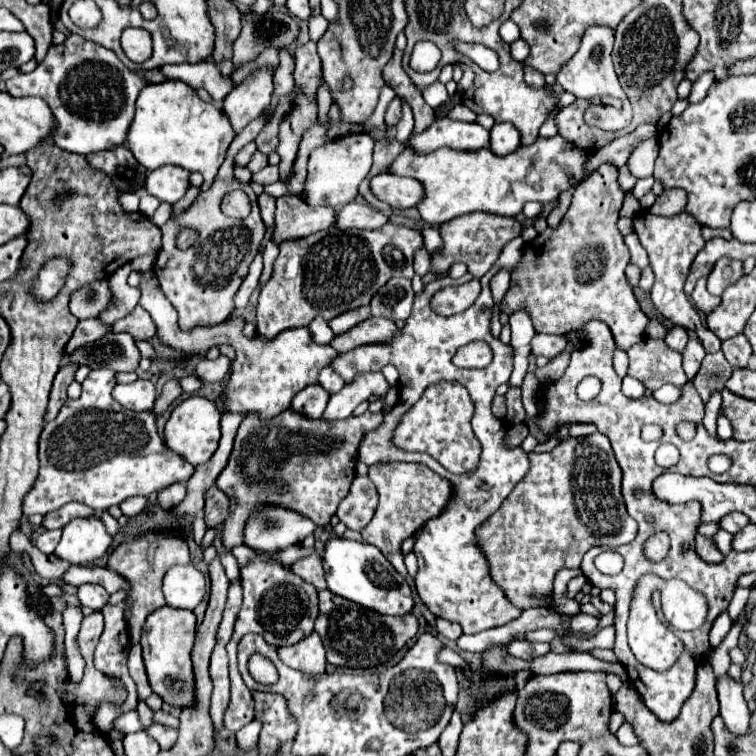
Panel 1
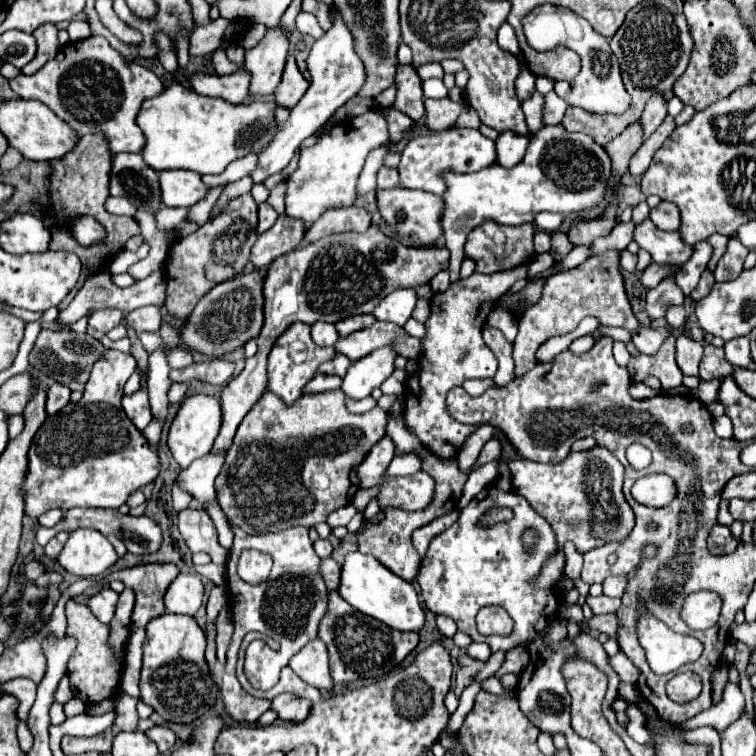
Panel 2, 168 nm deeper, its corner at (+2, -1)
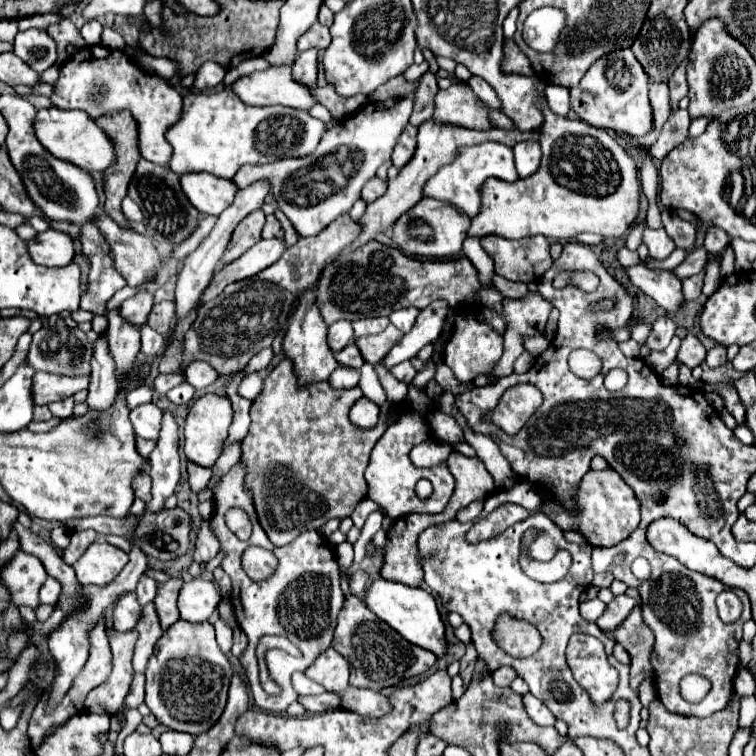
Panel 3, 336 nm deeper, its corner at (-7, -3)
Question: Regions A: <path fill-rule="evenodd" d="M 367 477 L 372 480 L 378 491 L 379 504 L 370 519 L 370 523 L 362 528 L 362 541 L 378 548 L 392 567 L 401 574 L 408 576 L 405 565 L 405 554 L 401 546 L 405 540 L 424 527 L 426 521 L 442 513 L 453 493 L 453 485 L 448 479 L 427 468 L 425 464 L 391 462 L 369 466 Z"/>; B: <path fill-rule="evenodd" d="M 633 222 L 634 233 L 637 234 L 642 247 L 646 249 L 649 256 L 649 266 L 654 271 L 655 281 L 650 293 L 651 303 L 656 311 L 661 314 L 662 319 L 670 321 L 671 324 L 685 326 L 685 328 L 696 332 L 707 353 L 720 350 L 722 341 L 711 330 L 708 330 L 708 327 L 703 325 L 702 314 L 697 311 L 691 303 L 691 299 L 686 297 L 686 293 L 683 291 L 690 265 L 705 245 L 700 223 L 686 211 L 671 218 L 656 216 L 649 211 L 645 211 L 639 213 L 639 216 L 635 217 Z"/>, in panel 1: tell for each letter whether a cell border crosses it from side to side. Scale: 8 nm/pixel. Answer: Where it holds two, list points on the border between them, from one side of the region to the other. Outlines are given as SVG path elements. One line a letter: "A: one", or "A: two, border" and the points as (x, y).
A: one
B: one

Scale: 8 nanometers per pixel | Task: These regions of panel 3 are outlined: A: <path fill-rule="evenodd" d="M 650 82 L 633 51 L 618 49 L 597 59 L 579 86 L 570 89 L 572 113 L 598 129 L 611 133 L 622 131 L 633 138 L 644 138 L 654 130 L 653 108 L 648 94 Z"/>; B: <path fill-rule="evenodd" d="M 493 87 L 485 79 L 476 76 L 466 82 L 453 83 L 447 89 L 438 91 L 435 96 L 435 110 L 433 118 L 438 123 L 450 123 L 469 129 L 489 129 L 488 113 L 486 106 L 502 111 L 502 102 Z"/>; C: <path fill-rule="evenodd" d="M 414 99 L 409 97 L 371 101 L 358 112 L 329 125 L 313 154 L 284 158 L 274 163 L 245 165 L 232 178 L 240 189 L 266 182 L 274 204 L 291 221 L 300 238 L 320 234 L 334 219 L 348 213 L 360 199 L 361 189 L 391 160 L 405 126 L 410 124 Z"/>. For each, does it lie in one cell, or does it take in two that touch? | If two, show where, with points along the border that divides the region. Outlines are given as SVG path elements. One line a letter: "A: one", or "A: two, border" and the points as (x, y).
A: one
B: two, border (466, 82), (475, 94), (485, 106)
C: one

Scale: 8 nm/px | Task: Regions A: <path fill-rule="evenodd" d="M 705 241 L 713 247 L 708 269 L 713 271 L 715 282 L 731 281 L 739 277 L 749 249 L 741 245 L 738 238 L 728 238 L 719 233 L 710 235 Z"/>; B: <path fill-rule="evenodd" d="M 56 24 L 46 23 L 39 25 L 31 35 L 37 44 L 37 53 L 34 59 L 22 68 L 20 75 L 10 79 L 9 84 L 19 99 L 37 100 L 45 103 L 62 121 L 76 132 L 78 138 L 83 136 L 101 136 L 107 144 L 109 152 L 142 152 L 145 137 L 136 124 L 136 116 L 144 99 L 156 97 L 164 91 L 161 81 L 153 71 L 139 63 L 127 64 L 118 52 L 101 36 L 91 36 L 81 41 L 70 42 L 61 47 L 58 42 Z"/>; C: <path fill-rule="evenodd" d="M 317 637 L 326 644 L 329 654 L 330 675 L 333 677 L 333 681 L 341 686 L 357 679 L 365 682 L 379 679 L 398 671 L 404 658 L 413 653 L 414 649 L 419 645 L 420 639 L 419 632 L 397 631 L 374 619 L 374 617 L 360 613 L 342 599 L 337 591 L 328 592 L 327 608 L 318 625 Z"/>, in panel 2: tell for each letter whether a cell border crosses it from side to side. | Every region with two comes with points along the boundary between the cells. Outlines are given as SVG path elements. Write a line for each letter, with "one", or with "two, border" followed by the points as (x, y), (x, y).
A: two, border (729, 238), (724, 252), (717, 260), (714, 271)
B: two, border (61, 47), (53, 57), (32, 74), (21, 73)
C: one

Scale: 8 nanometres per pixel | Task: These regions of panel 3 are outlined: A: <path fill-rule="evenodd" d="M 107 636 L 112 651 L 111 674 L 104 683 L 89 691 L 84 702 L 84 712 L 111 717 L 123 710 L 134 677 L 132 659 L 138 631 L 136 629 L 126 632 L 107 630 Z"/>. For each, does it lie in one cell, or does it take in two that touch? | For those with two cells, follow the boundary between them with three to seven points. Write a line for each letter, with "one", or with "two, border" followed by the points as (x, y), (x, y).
A: one

